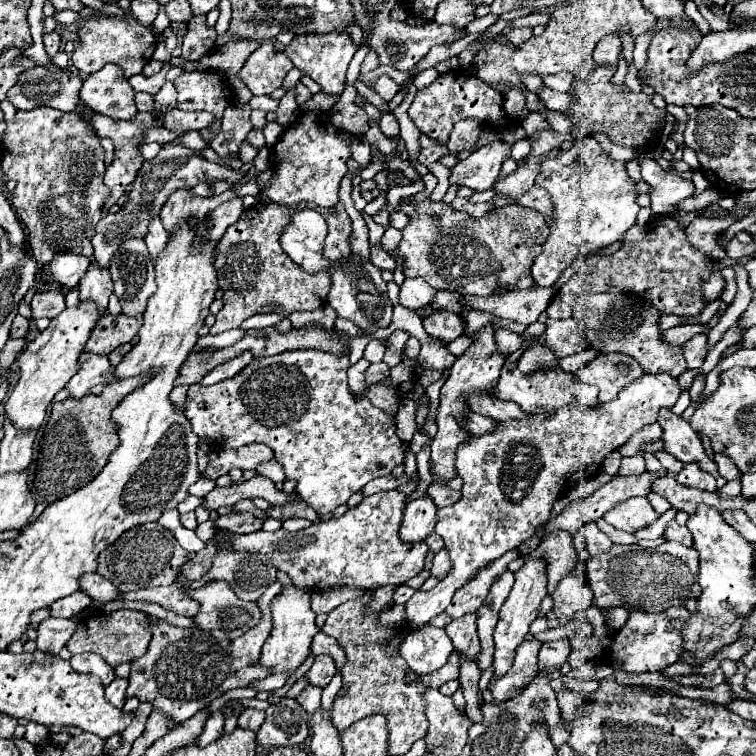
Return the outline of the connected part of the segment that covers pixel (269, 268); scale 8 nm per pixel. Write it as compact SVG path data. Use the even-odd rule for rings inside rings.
M256 203L246 209L238 223L230 225L228 231L216 245L214 269L220 279L220 289L224 291L224 307L216 315L216 323L210 329L210 335L218 335L228 329L240 327L242 321L256 315L258 309L266 305L276 305L278 315L288 317L294 311L312 311L326 303L330 289L330 273L304 273L280 247L280 235L288 227L294 209L270 203L265 206Z

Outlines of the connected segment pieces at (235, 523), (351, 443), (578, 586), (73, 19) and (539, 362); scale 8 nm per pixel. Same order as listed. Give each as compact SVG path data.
M228 513L216 517L216 529L230 533L252 533L262 527L262 519L248 513Z
M296 349L292 353L280 353L276 357L254 357L236 377L232 377L232 381L220 381L216 385L190 385L188 389L188 397L184 401L184 415L190 419L192 423L192 431L200 437L200 439L208 439L212 449L238 449L242 445L250 445L250 443L264 443L268 445L274 453L276 453L276 461L284 467L284 473L286 473L286 479L292 479L296 481L296 491L302 495L304 501L308 501L308 505L312 505L312 509L318 511L318 515L328 515L332 513L338 505L344 505L348 501L350 495L354 495L360 487L364 487L368 481L376 479L376 477L386 477L392 473L392 469L396 465L404 465L404 457L406 453L410 451L410 443L402 441L398 435L396 435L396 423L394 423L394 417L378 407L374 407L368 399L368 389L362 391L360 395L354 395L348 387L348 379L346 379L346 371L348 371L348 355L340 355L336 357L336 353L324 353L320 349Z
M588 549L578 553L574 569L558 583L552 599L554 599L554 615L560 625L568 625L574 621L574 615L592 605L592 591L584 577L584 565L590 557Z
M66 9L66 11L56 11L54 13L54 19L56 19L56 23L60 23L60 25L66 25L66 27L70 27L70 25L80 25L82 23L82 15L80 13L74 13L74 11L70 11L70 9Z
M528 337L526 343L528 343L528 347L520 355L520 359L516 361L520 365L522 373L534 373L536 369L558 367L558 361L556 361L554 353L550 349L544 349L544 345L540 345L538 337Z

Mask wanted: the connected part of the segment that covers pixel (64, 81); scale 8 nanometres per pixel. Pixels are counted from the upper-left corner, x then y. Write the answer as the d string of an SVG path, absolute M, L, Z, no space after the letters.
M32 67L18 75L16 85L8 91L8 101L18 111L28 111L44 105L76 113L80 87L82 79L74 71L58 77L44 67Z

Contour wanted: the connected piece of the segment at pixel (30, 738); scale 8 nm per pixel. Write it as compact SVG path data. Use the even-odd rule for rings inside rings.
M29 722L25 726L25 739L33 745L38 745L49 739L48 729L44 725Z

